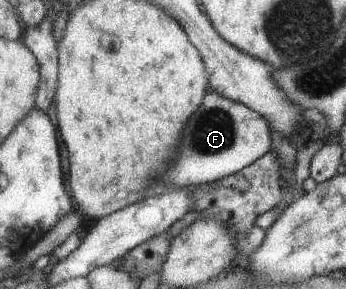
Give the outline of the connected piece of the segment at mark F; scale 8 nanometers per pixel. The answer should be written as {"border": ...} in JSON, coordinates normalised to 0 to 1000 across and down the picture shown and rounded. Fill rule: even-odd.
{"border":[[[610,311],[590,360],[569,374],[543,419],[523,498],[529,509],[497,567],[500,581],[477,602],[454,602],[457,630],[468,644],[497,637],[517,651],[569,651],[584,637],[627,633],[656,609],[685,602],[786,519],[786,446],[775,415],[749,388]]]}

